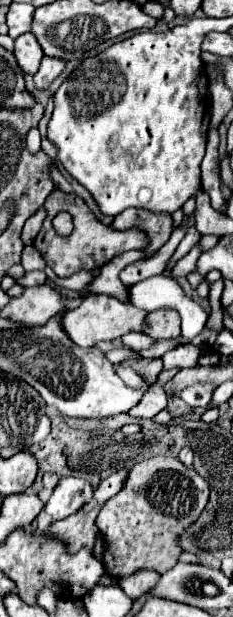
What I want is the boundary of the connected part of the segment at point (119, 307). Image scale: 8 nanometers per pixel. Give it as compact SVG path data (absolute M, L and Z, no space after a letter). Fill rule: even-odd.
M91 294L87 296L75 310L67 310L61 318L61 328L65 330L65 334L69 334L69 338L81 346L81 348L91 348L101 340L115 340L121 338L123 334L135 330L139 332L141 326L145 324L145 310L137 310L133 304L121 302L117 298L105 296L105 294Z

